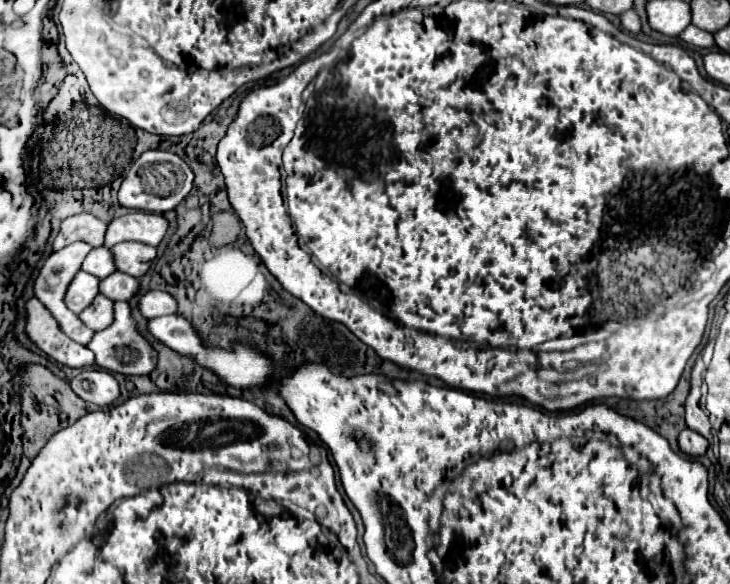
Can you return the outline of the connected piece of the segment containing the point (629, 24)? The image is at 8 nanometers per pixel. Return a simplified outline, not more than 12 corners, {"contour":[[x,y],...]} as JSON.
{"contour":[[635,10],[621,14],[625,30],[639,34],[641,20]]}

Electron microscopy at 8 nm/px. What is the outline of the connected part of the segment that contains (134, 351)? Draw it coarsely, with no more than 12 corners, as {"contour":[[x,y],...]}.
{"contour":[[127,302],[113,324],[95,332],[97,366],[147,376],[157,352],[139,332]]}

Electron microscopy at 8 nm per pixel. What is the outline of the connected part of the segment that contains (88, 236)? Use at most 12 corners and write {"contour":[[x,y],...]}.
{"contour":[[93,214],[63,220],[53,250],[83,240],[103,246],[107,224]]}

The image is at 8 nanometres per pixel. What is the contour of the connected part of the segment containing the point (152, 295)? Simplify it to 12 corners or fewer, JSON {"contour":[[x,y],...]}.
{"contour":[[151,290],[141,296],[145,318],[177,314],[169,292]]}

